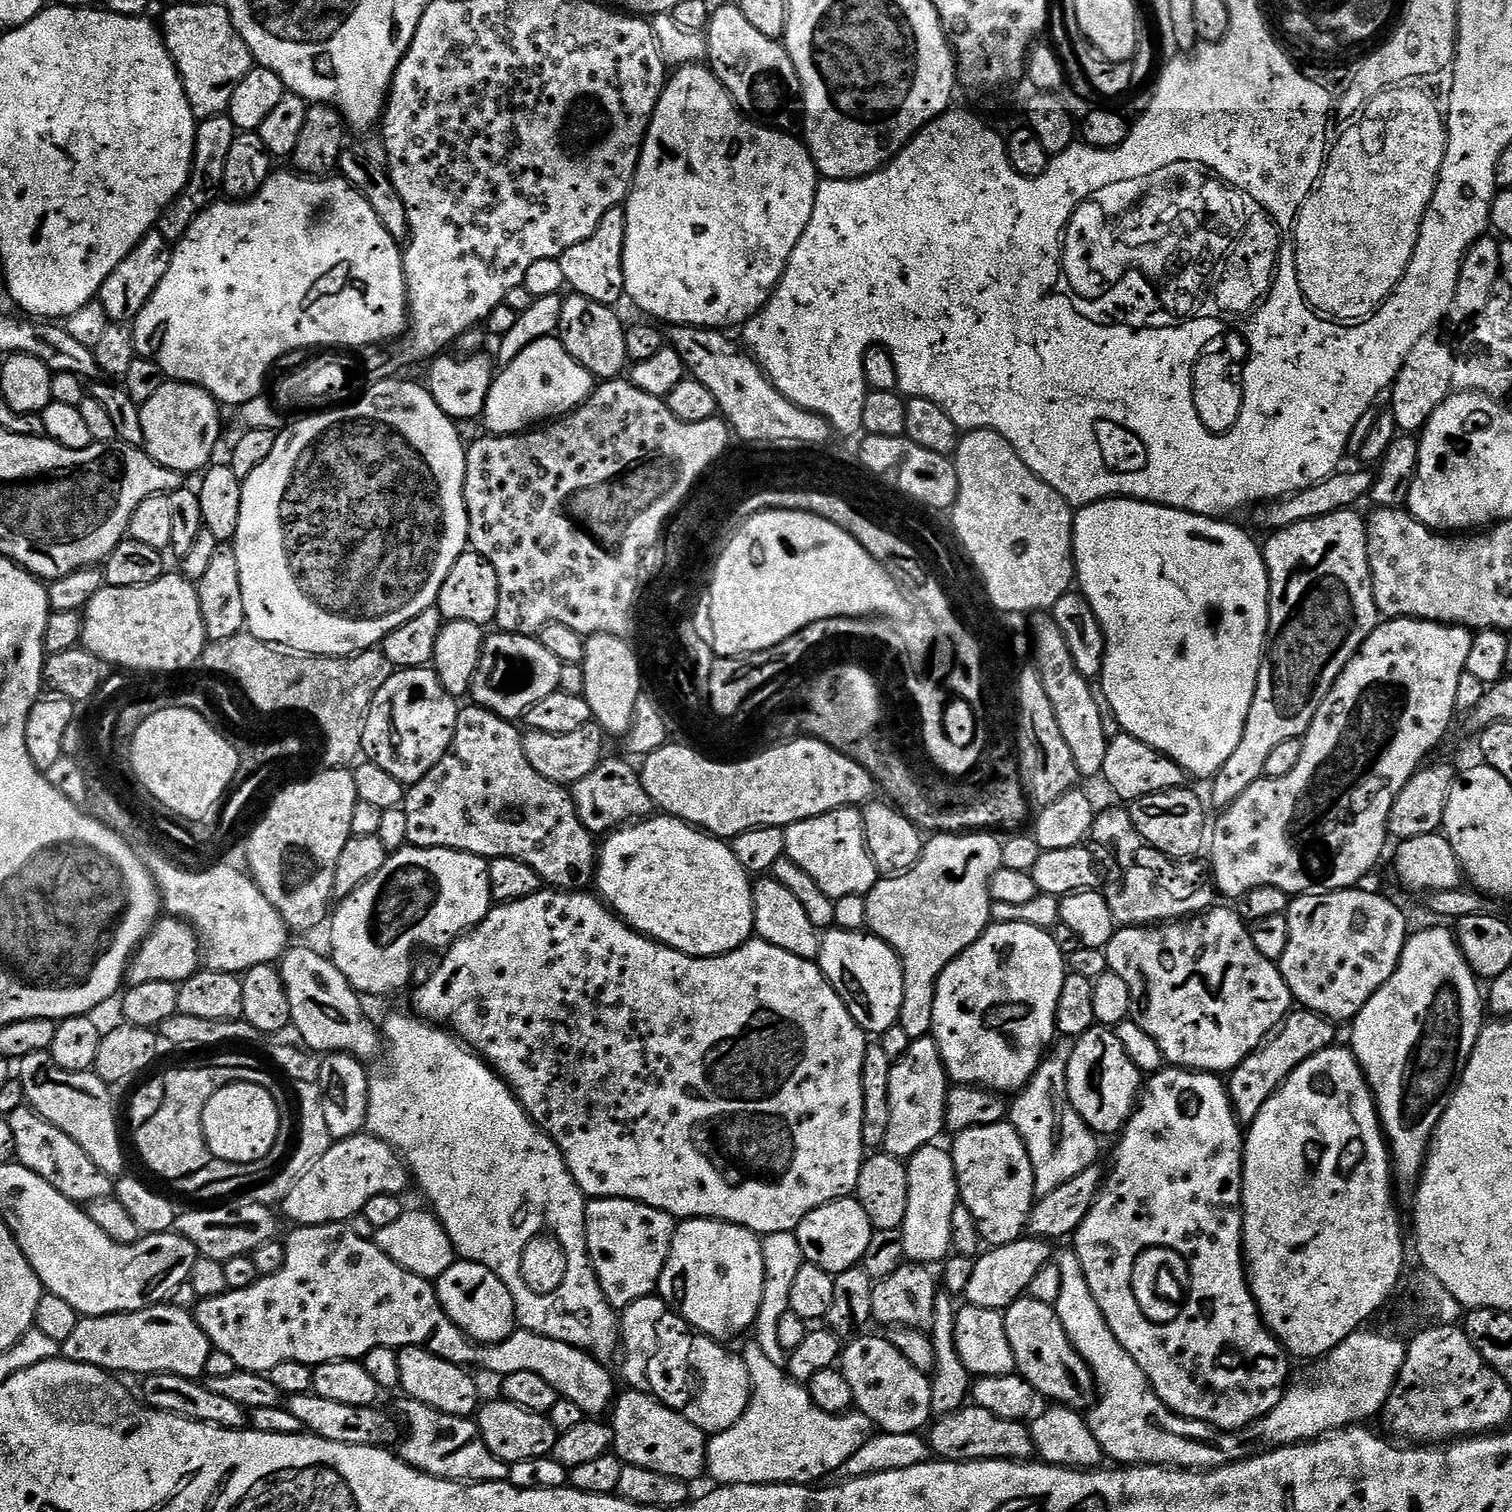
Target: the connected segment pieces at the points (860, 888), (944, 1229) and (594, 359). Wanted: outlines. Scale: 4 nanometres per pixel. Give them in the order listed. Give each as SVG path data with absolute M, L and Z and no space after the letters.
M836 814L815 816L784 829L787 859L793 860L830 899L835 902L847 896L867 897L868 891L876 885L878 873L872 855L868 852L868 843L863 827L843 824Z
M931 1144L920 1148L915 1155L909 1157L906 1164L908 1220L920 1228L932 1231L921 1244L907 1245L906 1256L912 1262L943 1261L949 1255L952 1244L952 1210L958 1204L958 1183L951 1153L938 1147L940 1146Z
M575 294L563 297L562 318L558 339L564 344L570 358L580 367L592 373L597 381L607 382L617 379L620 372L629 367L630 361L626 350L626 324L616 317L617 309L606 304L594 304Z

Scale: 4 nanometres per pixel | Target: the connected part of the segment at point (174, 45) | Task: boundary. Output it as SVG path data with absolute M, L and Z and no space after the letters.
M169 8L162 23L164 44L176 63L193 114L201 121L227 113L234 90L254 67L251 50L228 17L227 8Z

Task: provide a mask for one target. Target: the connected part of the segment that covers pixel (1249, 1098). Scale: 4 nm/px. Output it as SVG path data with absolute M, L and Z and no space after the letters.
M1307 1010L1289 1012L1275 1033L1260 1047L1255 1048L1237 1068L1233 1068L1227 1077L1226 1092L1230 1100L1232 1096L1232 1104L1236 1107L1235 1115L1245 1122L1251 1121L1258 1115L1260 1107L1271 1098L1288 1075L1295 1072L1298 1065L1318 1054L1323 1048L1333 1047L1337 1043L1336 1028L1337 1025L1333 1021L1327 1020L1325 1016L1319 1016L1316 1012Z

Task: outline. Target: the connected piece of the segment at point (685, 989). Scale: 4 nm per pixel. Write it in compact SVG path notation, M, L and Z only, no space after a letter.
M537 890L521 900L497 903L477 928L459 937L456 943L443 953L444 961L441 962L440 969L417 990L417 1010L415 1011L428 1022L452 1020L451 1031L469 1049L475 1050L491 1065L496 1075L508 1085L512 1095L527 1110L535 1124L558 1146L558 1150L564 1155L564 1161L574 1182L585 1197L634 1200L649 1204L652 1208L659 1208L676 1218L715 1218L730 1224L739 1224L742 1228L751 1228L757 1234L771 1234L792 1232L800 1219L801 1223L817 1208L851 1193L848 1191L860 1180L860 1167L863 1166L864 1155L866 1155L862 1142L862 1102L864 1101L862 1098L862 1062L866 1058L870 1040L858 1026L858 1022L854 1022L850 1010L842 1002L842 998L838 998L838 994L830 986L828 979L822 975L816 960L803 960L759 938L750 939L740 948L735 948L733 952L727 952L721 956L688 956L676 948L670 948L666 944L657 944L655 940L641 936L639 932L629 928L619 916L609 911L595 895L592 895L593 897L583 896L583 891L580 890L544 891L548 892Z

